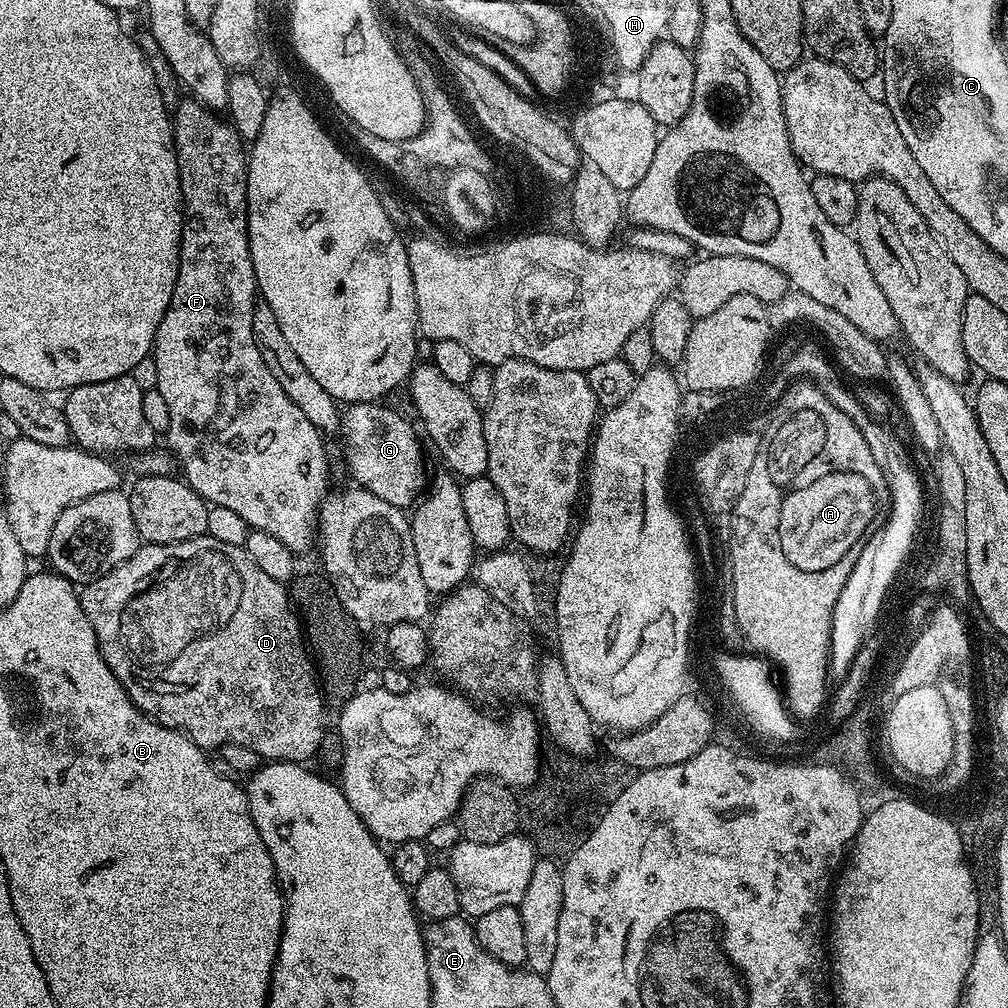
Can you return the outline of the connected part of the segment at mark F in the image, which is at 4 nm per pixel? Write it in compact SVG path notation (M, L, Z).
M191 98L181 99L180 104L177 105L172 116L172 133L176 139L176 157L180 171L180 198L184 210L184 229L180 235L180 265L174 294L170 298L170 306L166 306L166 314L162 314L162 322L158 326L158 334L152 343L150 353L154 366L158 366L158 386L156 388L162 394L162 398L166 398L166 407L170 410L170 426L166 433L169 444L167 447L178 461L178 468L184 471L181 472L183 479L187 480L189 486L203 500L207 500L209 505L217 504L226 506L229 510L235 510L248 524L249 529L274 534L274 538L281 539L283 543L311 542L315 545L318 540L317 524L320 503L324 501L324 497L330 491L328 452L324 449L326 440L279 386L255 344L252 329L254 310L258 303L258 289L248 241L248 157L245 141L240 139L240 135L232 129L231 123L223 115L217 114L213 109L202 106Z

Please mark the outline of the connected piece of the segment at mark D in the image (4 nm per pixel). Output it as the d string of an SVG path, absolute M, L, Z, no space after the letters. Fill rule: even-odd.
M207 534L173 544L141 543L137 552L130 558L126 558L126 562L102 574L102 578L83 585L78 595L86 618L90 618L90 626L94 626L100 653L108 661L108 667L120 680L122 687L128 691L128 696L134 702L134 706L138 706L152 720L156 720L167 728L183 732L197 746L205 750L219 750L225 744L250 746L250 750L254 750L268 762L289 764L308 762L308 759L319 750L320 743L324 740L324 703L326 700L322 695L321 685L318 683L318 673L303 652L301 640L297 636L296 624L289 615L289 589L283 584L274 582L270 574L258 570L254 558L250 558L250 554L243 547L218 542L218 538L210 538Z

